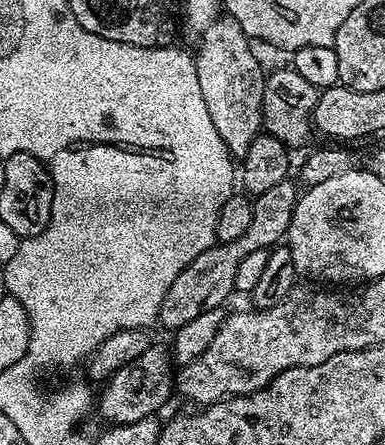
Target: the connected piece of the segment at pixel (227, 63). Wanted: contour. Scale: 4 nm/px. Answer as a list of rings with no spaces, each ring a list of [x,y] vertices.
[[[220,16],[198,38],[199,50],[194,50],[195,74],[201,87],[201,96],[205,98],[205,108],[209,110],[209,119],[213,119],[213,127],[217,127],[217,135],[221,135],[221,143],[230,150],[232,156],[241,159],[249,149],[249,143],[258,137],[263,129],[263,83],[265,69],[259,66],[255,53],[251,50],[252,38],[247,36],[244,26],[238,24],[233,17]]]

